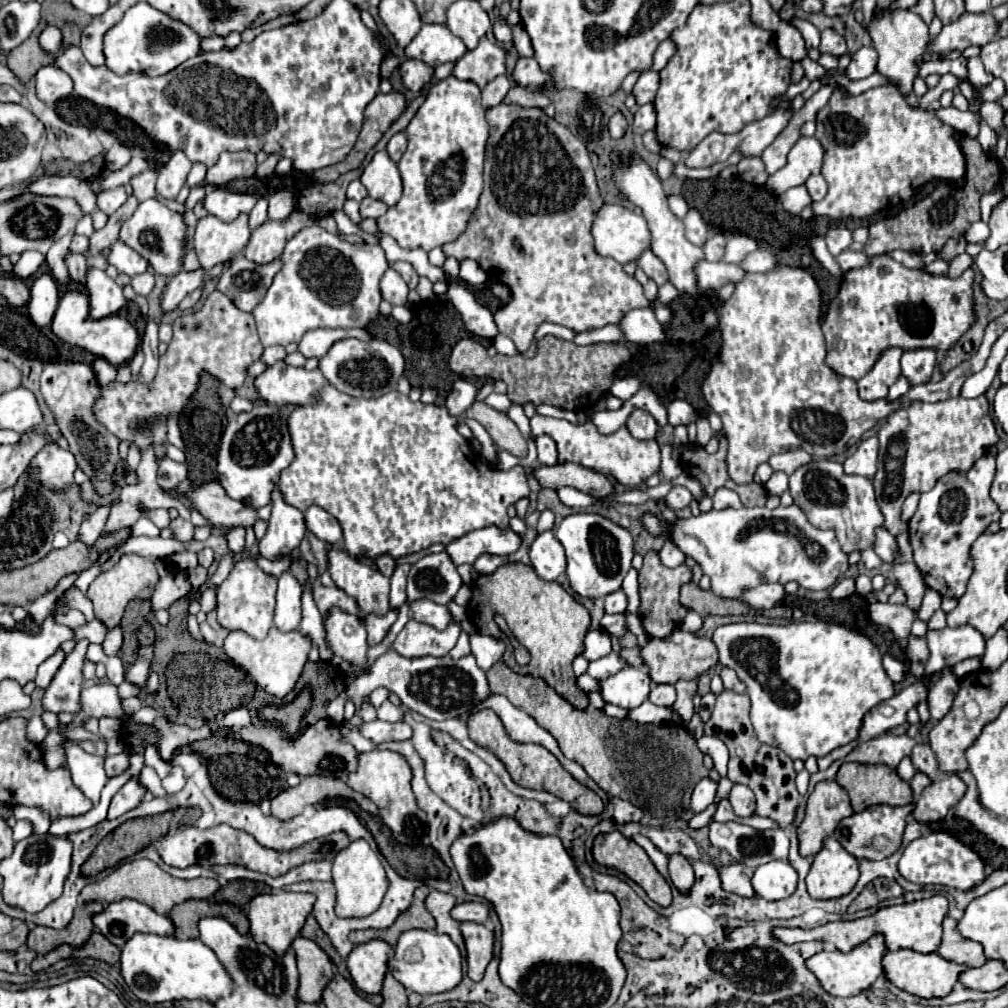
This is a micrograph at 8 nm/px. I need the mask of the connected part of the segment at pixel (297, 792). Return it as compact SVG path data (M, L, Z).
M323 775L303 777L299 785L291 787L291 789L285 789L275 799L271 799L271 815L281 819L281 821L289 821L289 819L301 815L305 805L319 803L319 801L323 801L327 797L353 799L353 801L357 801L357 805L363 811L367 811L371 815L377 815L377 805L371 799L365 799L365 795L353 791L341 779L323 777Z

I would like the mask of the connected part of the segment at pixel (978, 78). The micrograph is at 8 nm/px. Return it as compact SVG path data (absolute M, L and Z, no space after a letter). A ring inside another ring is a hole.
M971 57L971 59L967 61L967 69L969 69L969 83L971 83L977 91L981 91L985 85L989 85L989 83L993 81L993 77L985 71L985 67L983 67L983 63L981 63L979 57Z

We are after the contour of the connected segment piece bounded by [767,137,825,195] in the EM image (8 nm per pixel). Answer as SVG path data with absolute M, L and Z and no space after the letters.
M801 137L789 151L787 165L769 177L767 187L773 193L781 195L791 187L805 185L811 175L821 173L823 155L823 145L815 137Z

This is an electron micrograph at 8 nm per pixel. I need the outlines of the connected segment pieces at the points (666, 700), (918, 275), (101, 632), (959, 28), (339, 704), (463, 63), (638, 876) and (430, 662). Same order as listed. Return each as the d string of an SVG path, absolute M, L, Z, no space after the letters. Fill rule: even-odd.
M653 685L649 701L655 705L671 707L675 703L675 687L673 685Z
M887 255L873 257L873 263L869 263L869 267L863 267L861 271L847 271L843 275L841 289L837 297L831 301L827 317L823 319L821 325L827 341L825 363L843 377L861 379L879 359L881 351L889 347L901 347L905 351L917 347L949 349L973 323L971 281L973 281L971 269L967 269L959 279L949 279L947 275L933 277L923 269L907 269L901 263L889 259Z
M95 619L95 621L91 621L91 623L85 623L85 625L81 625L81 627L75 627L73 633L75 633L75 639L77 639L77 641L89 639L91 643L101 645L107 631L105 631L105 625L103 625L103 623L97 623L97 619Z
M991 11L985 13L965 13L955 23L949 23L929 45L931 51L945 55L953 49L967 49L969 45L985 45L997 37L999 23Z
M345 693L343 695L339 695L337 699L333 699L331 703L329 703L329 707L327 707L327 715L329 715L329 721L333 721L333 723L339 723L339 721L343 721L343 705L345 705Z
M487 37L481 39L481 43L473 49L473 51L467 51L461 59L457 59L455 63L455 69L453 69L453 75L461 81L473 81L479 89L483 89L489 81L493 81L495 77L503 75L507 71L507 55L505 55L505 49L501 49L495 41L489 41Z
M611 831L611 833L601 833L595 837L595 843L593 843L593 859L599 863L599 865L605 865L605 867L613 867L621 873L625 873L629 879L633 879L639 887L645 889L645 893L649 895L649 899L653 899L657 905L661 907L669 907L671 905L671 887L667 885L667 881L659 875L659 871L653 867L651 859L647 857L647 853L637 845L633 843L633 839L625 839L619 831Z
M389 649L385 655L381 655L369 675L363 675L361 679L355 679L347 687L347 699L355 703L355 713L349 720L354 726L360 726L363 720L359 716L363 699L377 687L385 687L393 691L401 703L423 717L435 719L435 721L445 721L445 719L461 719L471 715L471 711L483 703L491 691L487 683L487 673L475 663L473 655L465 655L461 659L451 659L449 655L437 659L437 657L421 657L421 659L409 659L399 655L397 651Z

